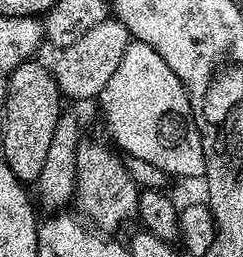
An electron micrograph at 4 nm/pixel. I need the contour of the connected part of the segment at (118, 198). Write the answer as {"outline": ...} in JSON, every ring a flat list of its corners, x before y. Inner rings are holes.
{"outline":[[84,136,80,148,76,148,76,206,82,209,83,219,99,222,102,226,114,226,137,215,140,188,132,176,128,176,123,155,109,141,106,142]]}

